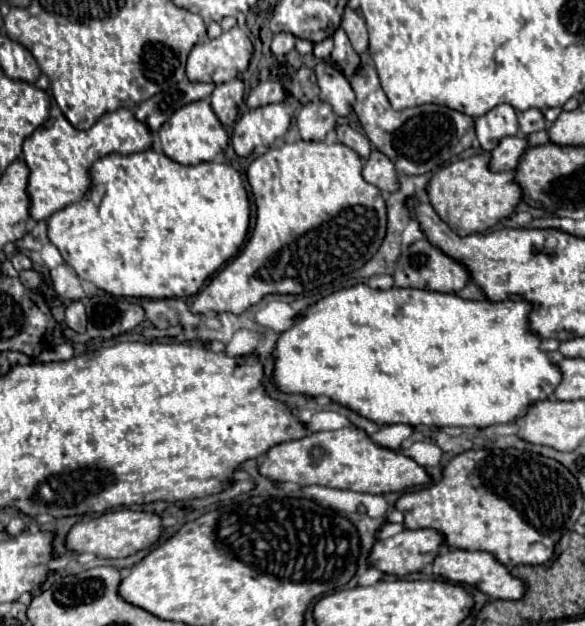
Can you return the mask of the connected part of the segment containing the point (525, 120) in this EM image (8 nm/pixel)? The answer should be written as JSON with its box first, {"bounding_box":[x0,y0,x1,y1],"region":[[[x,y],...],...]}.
{"bounding_box":[519,108,547,136],"region":[[[537,108],[521,112],[521,116],[519,116],[519,134],[521,136],[529,136],[529,134],[545,130],[545,128],[547,128],[547,122]]]}

